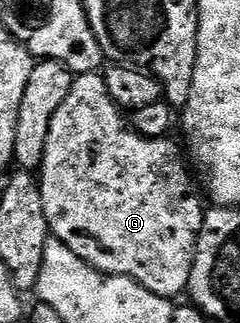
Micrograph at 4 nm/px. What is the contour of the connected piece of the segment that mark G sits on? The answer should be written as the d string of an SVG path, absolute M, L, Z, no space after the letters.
M100 72L79 73L72 81L70 94L66 94L66 102L58 106L58 114L54 114L54 122L50 122L50 134L46 137L46 154L38 169L38 179L42 190L42 210L46 210L49 233L55 239L61 240L71 252L78 254L78 258L82 258L92 268L97 268L102 273L110 276L128 276L146 290L165 298L177 298L176 296L180 295L183 297L188 291L198 234L202 230L206 211L205 205L200 205L200 196L196 193L195 186L192 185L193 173L190 168L190 173L188 173L187 167L189 168L189 165L186 163L186 156L181 145L179 148L172 138L146 138L130 126L125 113L110 98L106 90L106 82Z

